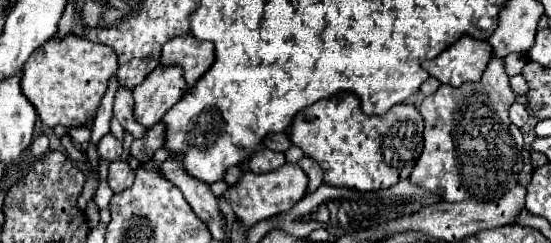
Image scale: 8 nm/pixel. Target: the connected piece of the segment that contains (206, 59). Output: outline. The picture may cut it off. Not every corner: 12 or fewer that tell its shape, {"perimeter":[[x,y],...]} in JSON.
{"perimeter":[[191,35],[161,51],[161,67],[179,65],[191,87],[213,63],[213,45]]}

